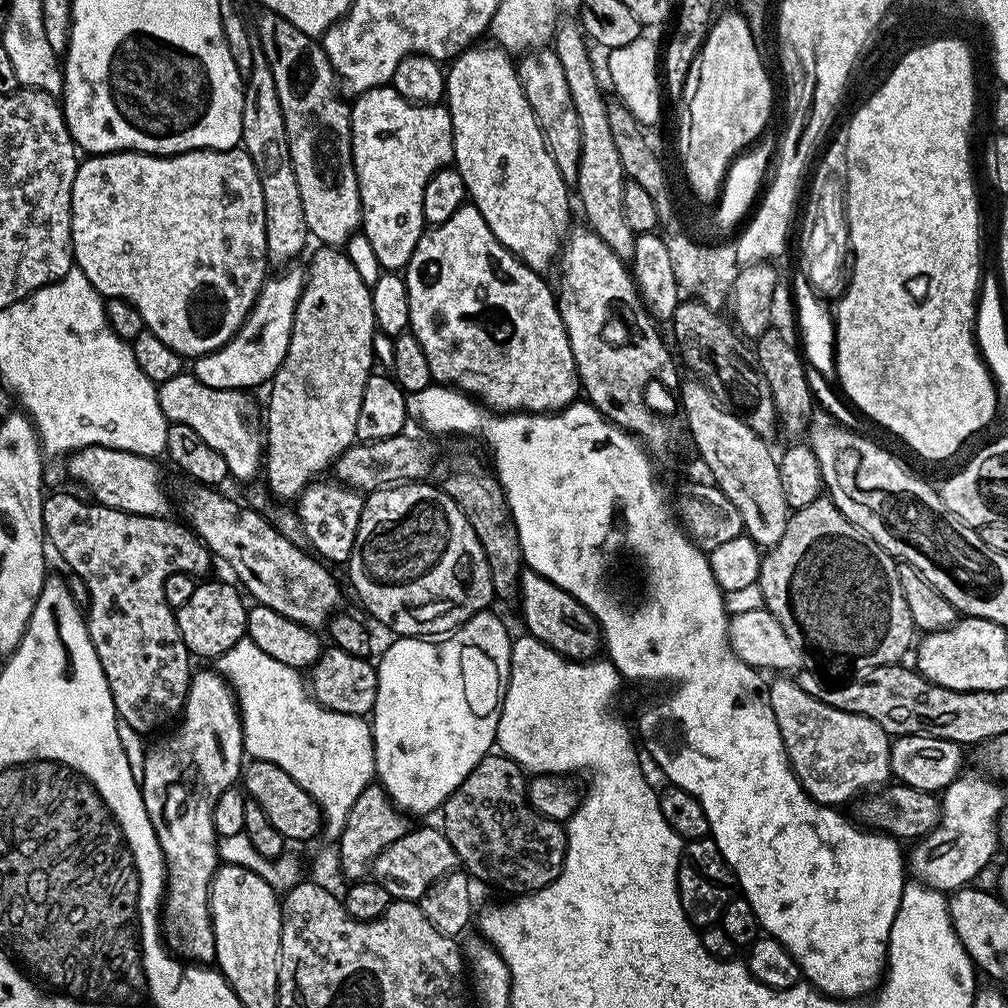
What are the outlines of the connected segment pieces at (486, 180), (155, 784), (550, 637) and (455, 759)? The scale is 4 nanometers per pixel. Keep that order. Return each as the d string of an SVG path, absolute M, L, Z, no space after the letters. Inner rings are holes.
M469 46L455 57L447 65L444 78L446 107L454 134L454 166L462 174L462 182L466 182L468 200L480 211L482 218L486 218L486 226L490 226L494 238L498 238L498 242L509 248L526 267L544 274L559 257L573 223L568 213L570 188L558 166L554 166L554 158L534 118L534 110L530 110L530 102L526 102L513 57L499 46L476 47L480 46Z
M215 670L191 673L188 681L188 697L184 700L184 710L176 726L176 733L173 736L166 737L161 744L156 744L153 748L149 747L145 751L144 772L139 776L138 783L146 806L146 814L154 826L164 855L166 891L162 901L163 939L177 957L200 966L208 966L216 958L212 915L208 909L212 876L218 867L218 837L212 815L216 800L227 788L233 787L241 779L242 765L246 760L244 731L241 728L236 695L220 673Z
M531 570L521 571L518 605L524 615L527 635L550 646L568 660L589 661L601 651L602 637L586 608L562 589L556 588L545 576Z
M485 610L471 616L463 626L457 628L443 641L444 645L439 648L439 643L428 638L419 636L401 636L393 639L393 644L384 652L384 657L376 664L376 677L378 678L378 694L370 713L372 727L373 750L376 752L376 773L375 779L379 787L383 788L389 800L401 813L413 812L416 816L424 816L427 812L443 809L444 802L458 790L458 786L482 762L482 758L493 751L496 743L496 727L500 717L500 705L504 698L504 689L508 686L508 675L510 674L510 654L512 653L513 637L508 636L508 628L492 613L492 610Z

